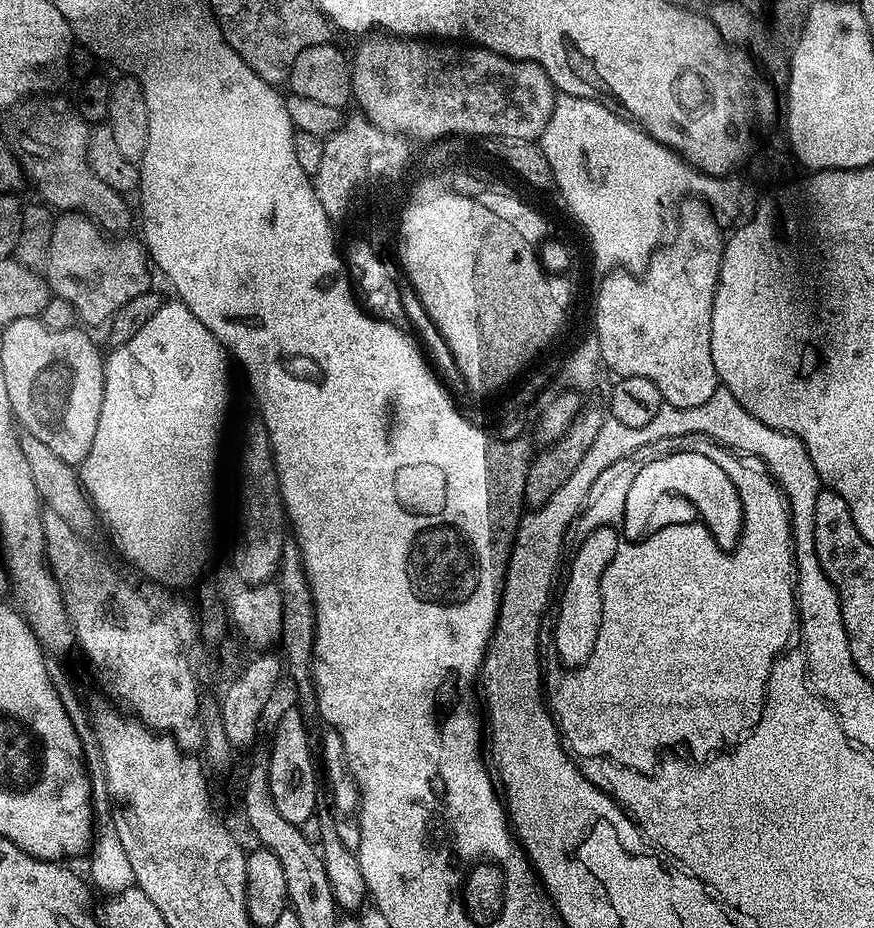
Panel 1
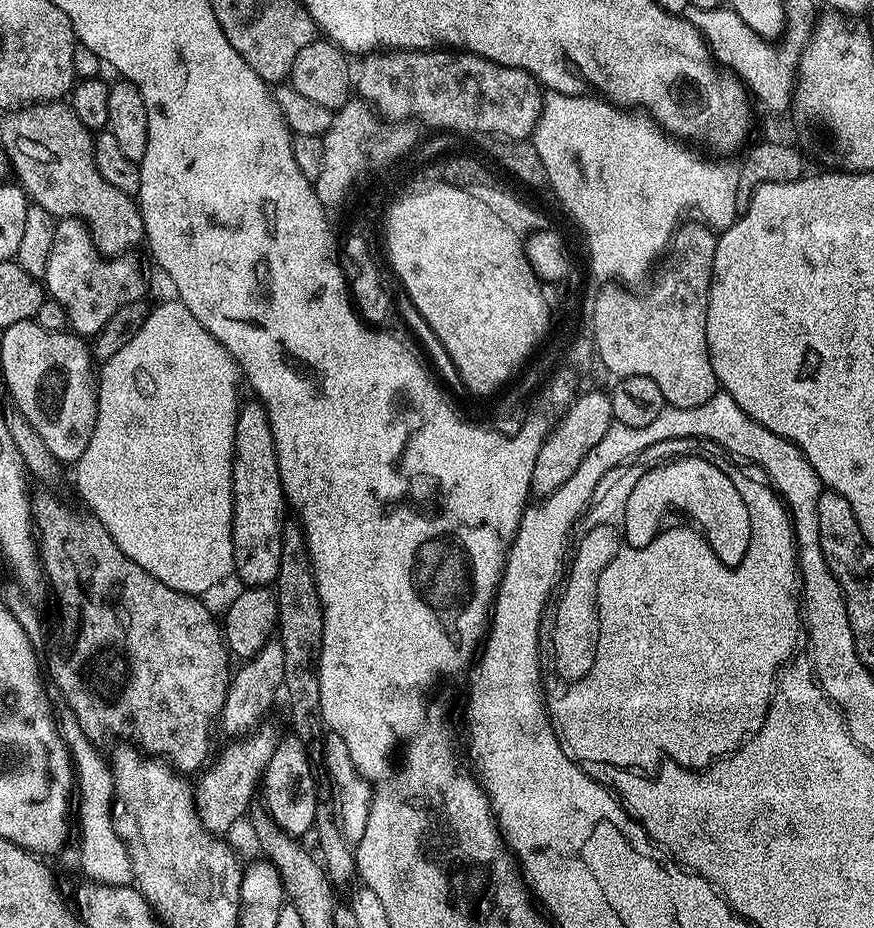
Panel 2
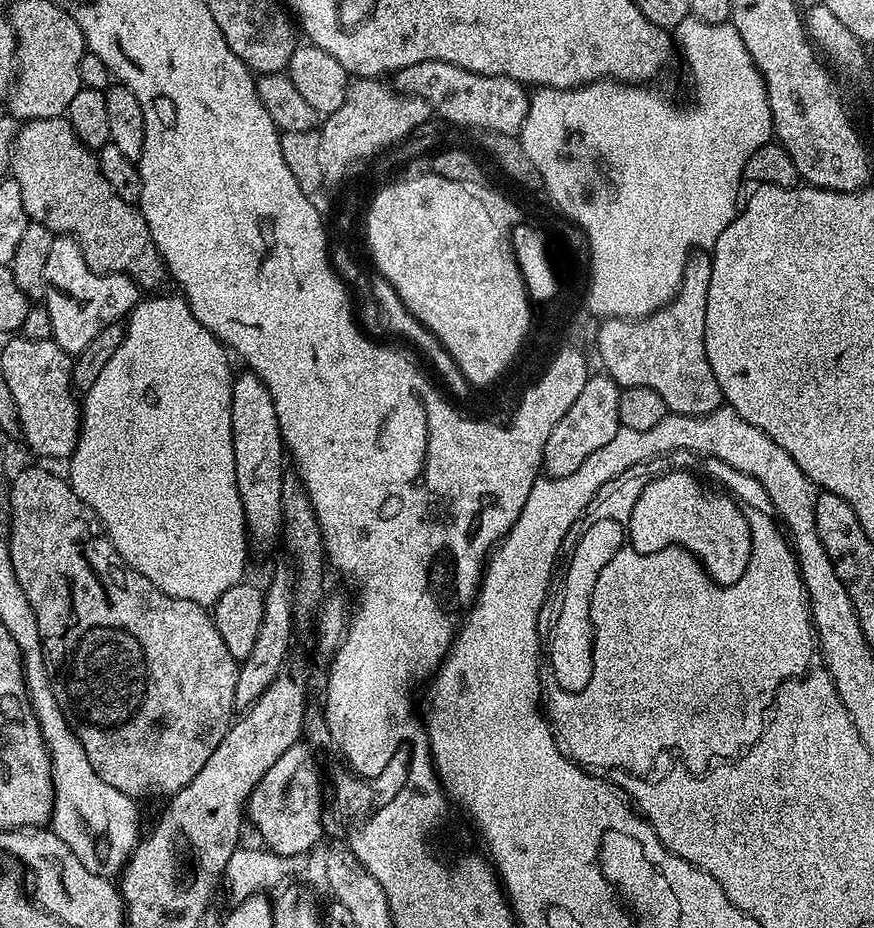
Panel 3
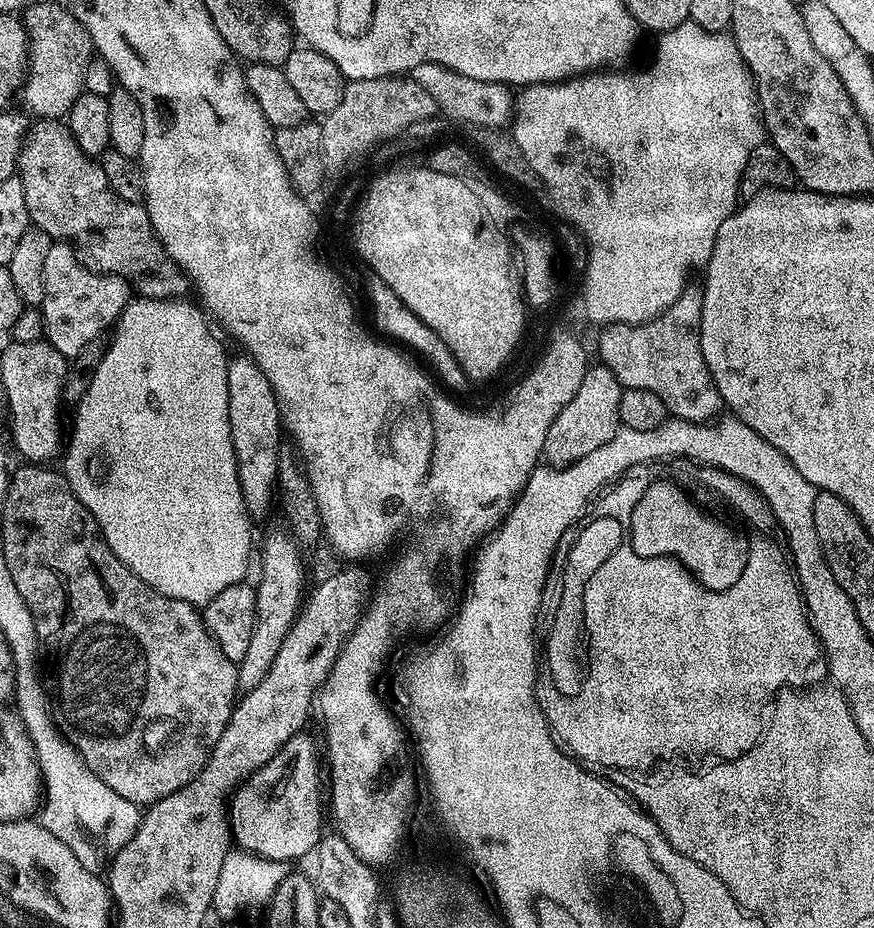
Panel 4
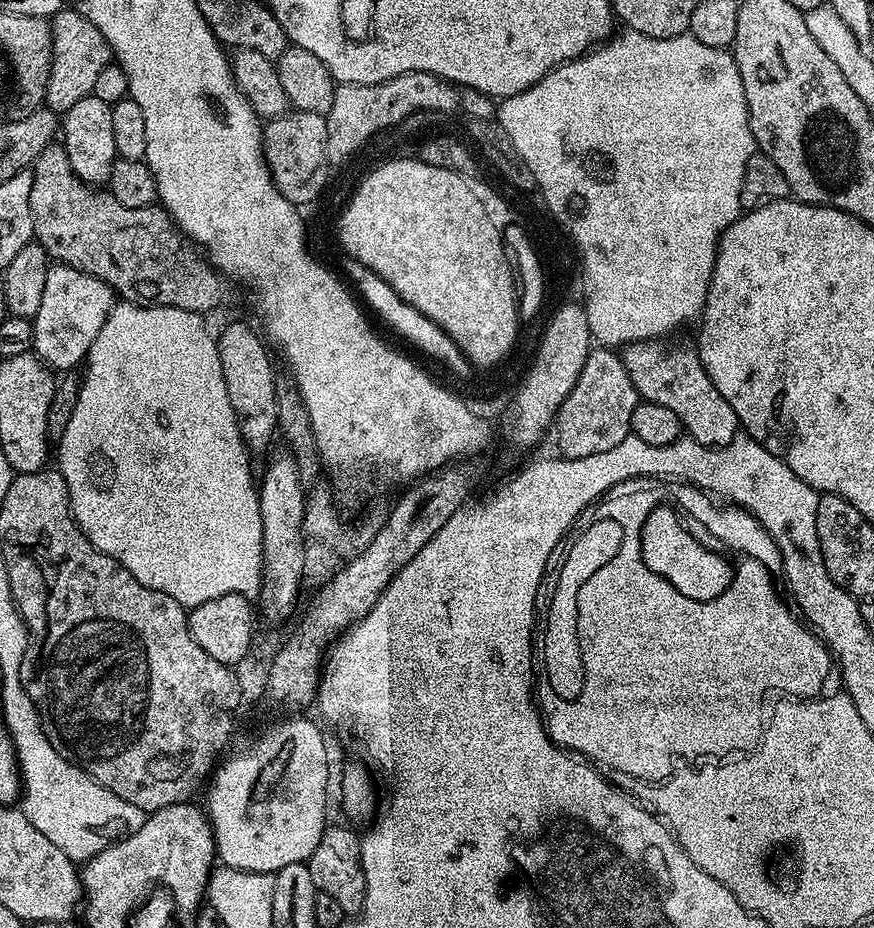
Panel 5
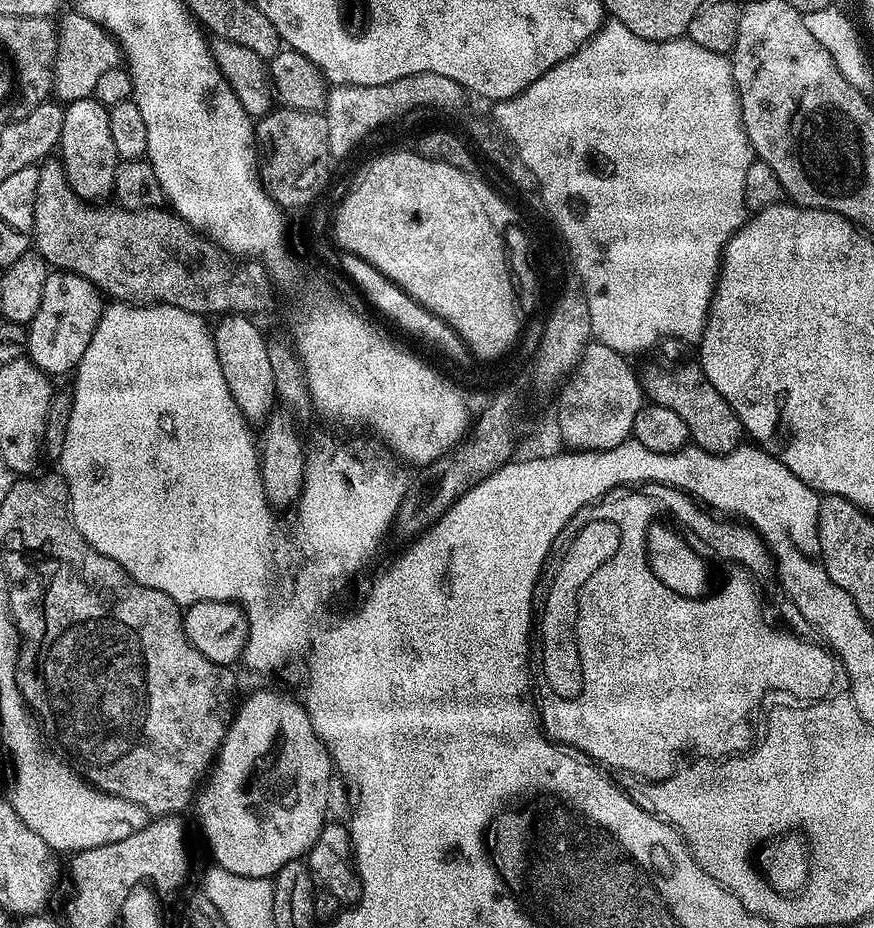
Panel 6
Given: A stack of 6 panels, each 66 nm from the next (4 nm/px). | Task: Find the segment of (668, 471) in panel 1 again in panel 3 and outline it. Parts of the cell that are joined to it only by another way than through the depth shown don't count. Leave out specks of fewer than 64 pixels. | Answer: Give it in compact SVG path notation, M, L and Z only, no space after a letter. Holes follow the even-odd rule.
M672 468L669 472L650 474L650 478L642 480L640 490L626 514L630 518L630 538L628 544L634 544L640 552L650 550L674 550L674 544L684 542L692 550L702 540L711 542L716 554L724 564L724 582L732 582L746 566L748 548L750 548L750 520L739 503L727 491L715 492L707 488L696 476L688 472L679 472ZM698 524L698 534L706 534L702 540L692 540L688 534Z

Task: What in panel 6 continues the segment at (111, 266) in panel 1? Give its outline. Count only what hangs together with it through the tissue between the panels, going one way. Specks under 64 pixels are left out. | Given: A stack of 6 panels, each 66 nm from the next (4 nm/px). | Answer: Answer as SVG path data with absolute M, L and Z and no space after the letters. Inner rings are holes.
M59 270L49 271L46 278L46 286L42 289L42 306L38 306L38 314L34 314L32 323L27 325L26 356L41 372L49 377L57 378L63 372L71 373L80 363L82 354L86 354L86 346L96 329L96 323L100 320L102 311L102 294L88 280L73 272Z

